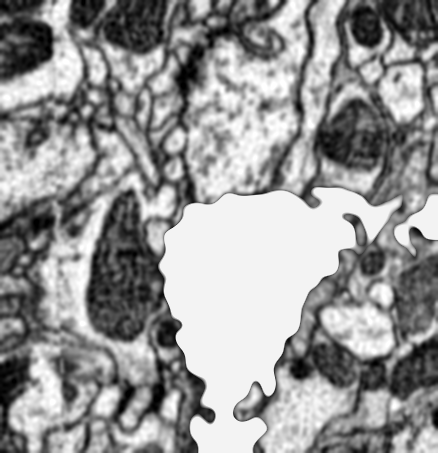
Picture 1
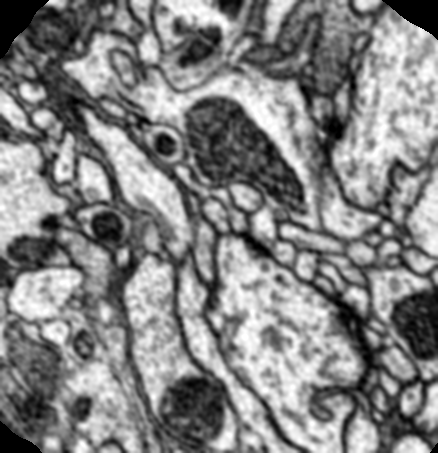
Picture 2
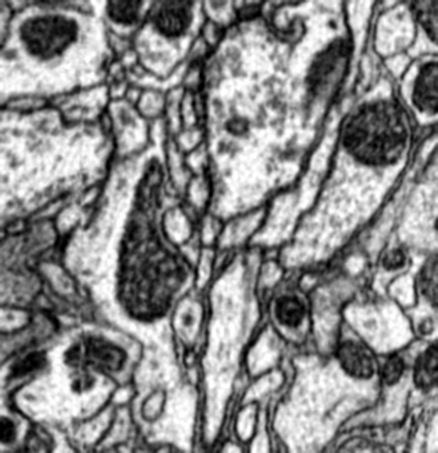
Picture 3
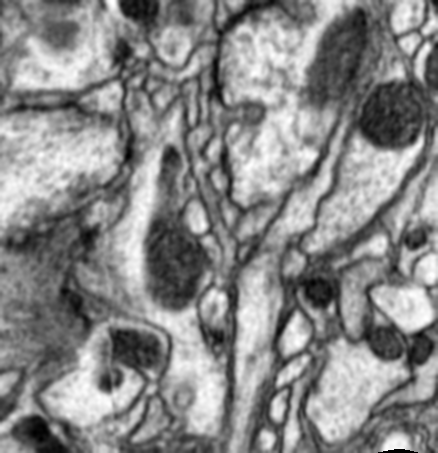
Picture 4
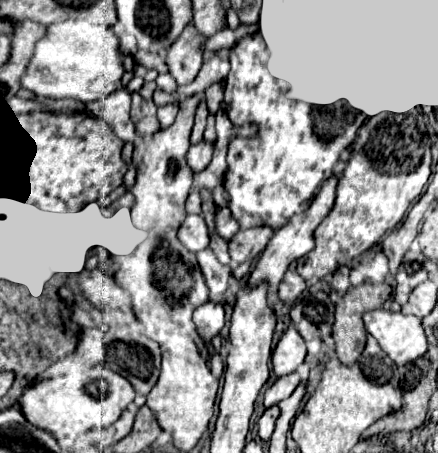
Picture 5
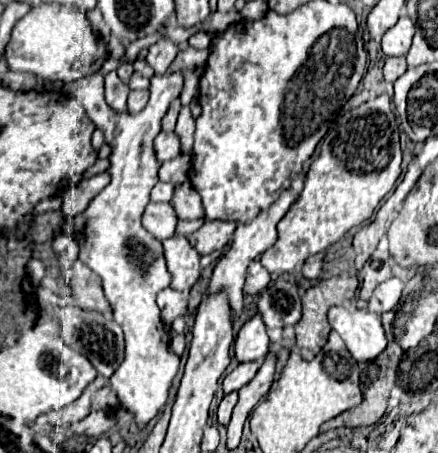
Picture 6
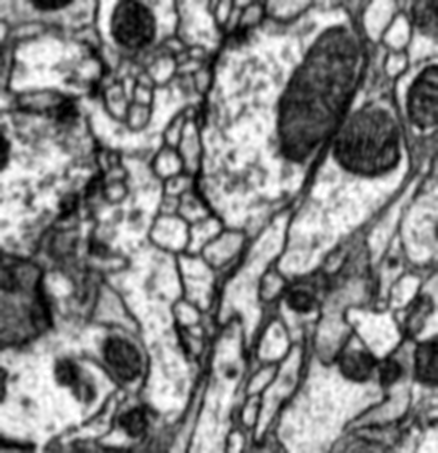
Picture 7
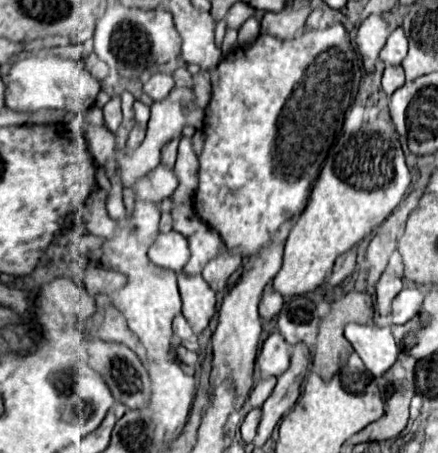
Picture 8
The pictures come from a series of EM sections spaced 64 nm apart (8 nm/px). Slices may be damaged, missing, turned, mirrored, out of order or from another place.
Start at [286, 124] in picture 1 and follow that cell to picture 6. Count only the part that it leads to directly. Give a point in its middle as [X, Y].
[272, 87]

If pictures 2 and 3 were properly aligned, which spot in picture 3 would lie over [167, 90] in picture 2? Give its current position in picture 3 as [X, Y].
[145, 353]

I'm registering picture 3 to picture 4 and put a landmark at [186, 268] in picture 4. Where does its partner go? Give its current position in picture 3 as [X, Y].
[161, 277]

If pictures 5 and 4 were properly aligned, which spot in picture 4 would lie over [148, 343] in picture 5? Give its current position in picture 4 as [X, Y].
[156, 331]

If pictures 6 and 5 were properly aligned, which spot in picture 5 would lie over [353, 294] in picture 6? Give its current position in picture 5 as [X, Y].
[389, 298]

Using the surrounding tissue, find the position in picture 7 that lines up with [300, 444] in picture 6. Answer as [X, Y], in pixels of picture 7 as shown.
[325, 445]

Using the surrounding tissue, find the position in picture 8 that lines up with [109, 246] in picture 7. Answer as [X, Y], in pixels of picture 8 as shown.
[107, 262]

